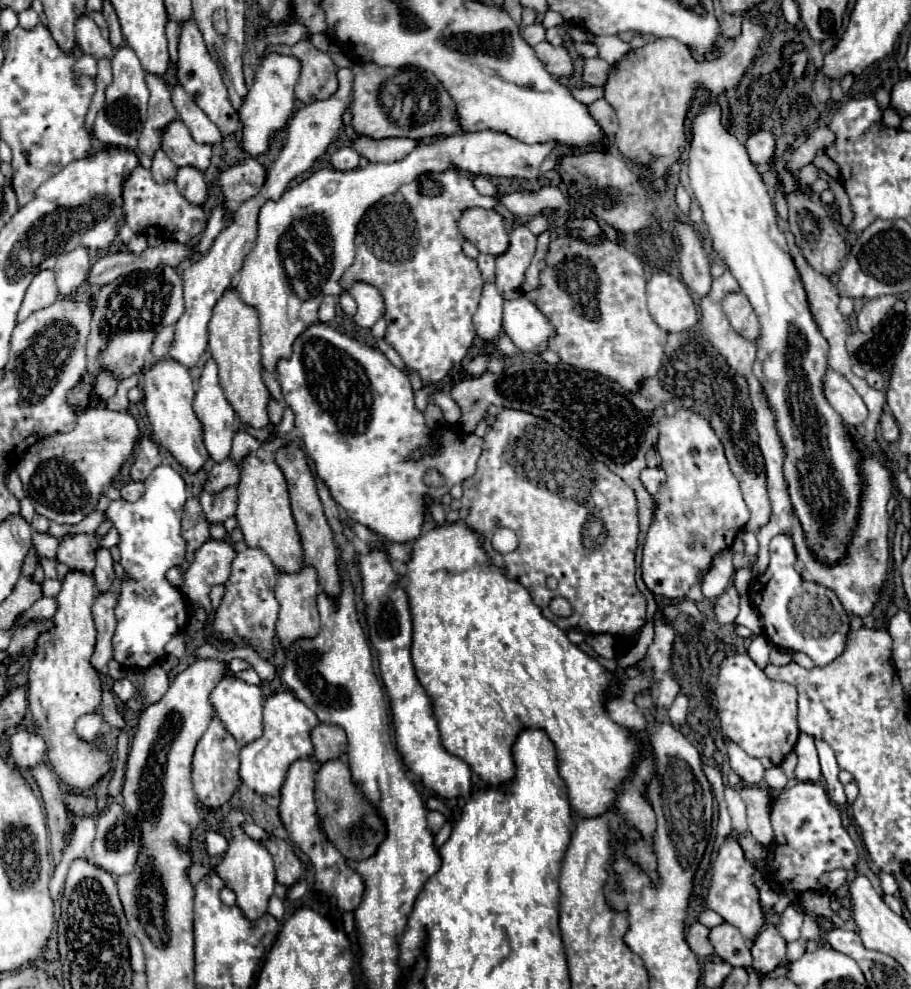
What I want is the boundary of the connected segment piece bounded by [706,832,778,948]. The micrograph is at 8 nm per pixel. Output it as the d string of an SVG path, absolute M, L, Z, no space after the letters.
M730 832L718 850L718 856L714 862L714 872L712 872L712 886L708 890L708 900L706 900L710 910L718 912L726 922L730 922L732 926L736 926L742 932L748 948L752 948L756 936L760 934L760 928L764 926L764 912L760 906L758 888L754 884L754 874L760 872L764 878L768 878L768 874L778 872L778 868L774 866L776 842L772 840L770 844L760 844L760 848L762 848L762 858L756 862L748 860L742 846L740 846L738 834Z

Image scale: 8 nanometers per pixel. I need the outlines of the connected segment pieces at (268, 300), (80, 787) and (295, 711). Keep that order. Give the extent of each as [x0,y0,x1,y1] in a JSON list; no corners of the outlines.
[[236,130,556,372],[28,572,112,794],[240,690,318,796]]

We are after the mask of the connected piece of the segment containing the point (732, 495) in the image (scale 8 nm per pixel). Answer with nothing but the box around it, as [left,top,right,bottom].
[642,408,748,600]

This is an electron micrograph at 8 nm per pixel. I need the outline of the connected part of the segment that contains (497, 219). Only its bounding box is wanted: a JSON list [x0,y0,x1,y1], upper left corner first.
[460,208,510,256]

